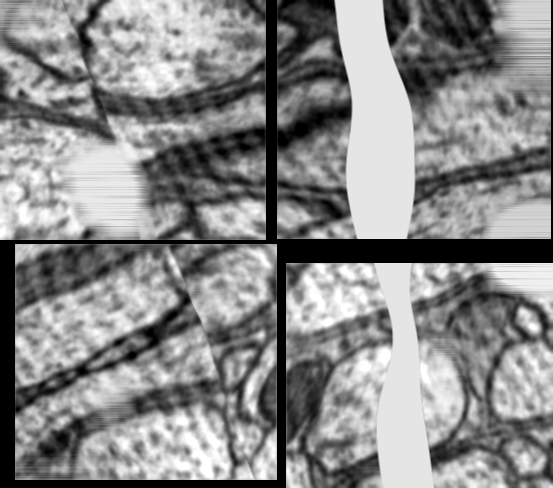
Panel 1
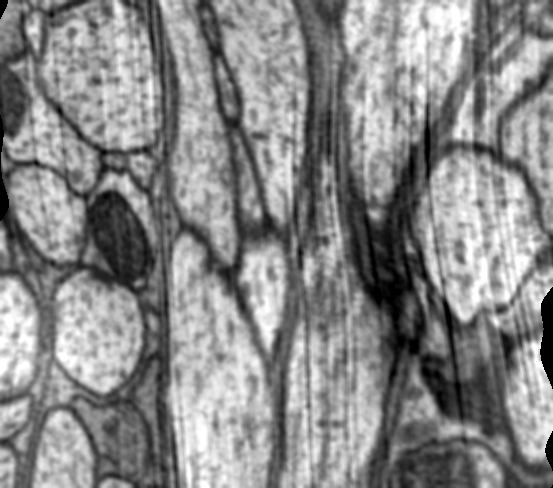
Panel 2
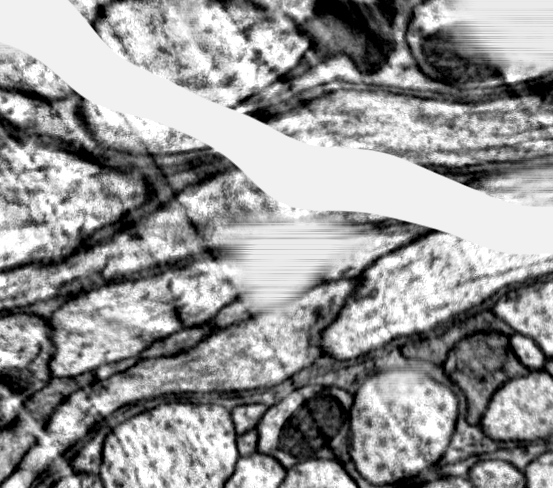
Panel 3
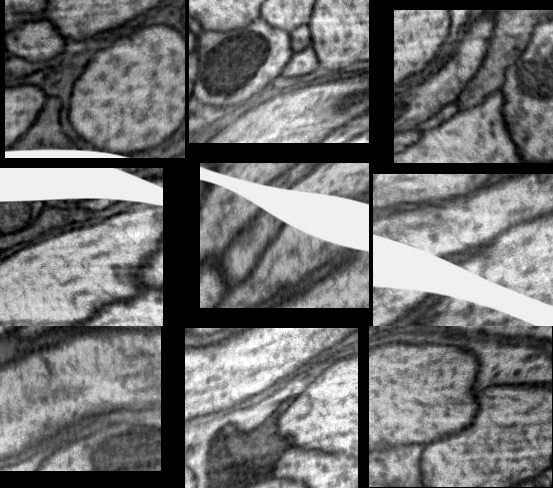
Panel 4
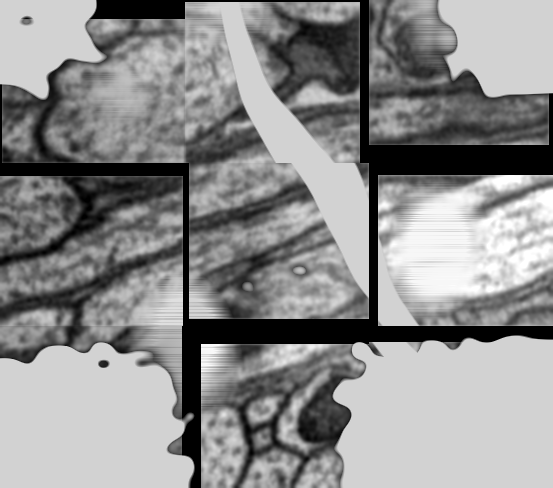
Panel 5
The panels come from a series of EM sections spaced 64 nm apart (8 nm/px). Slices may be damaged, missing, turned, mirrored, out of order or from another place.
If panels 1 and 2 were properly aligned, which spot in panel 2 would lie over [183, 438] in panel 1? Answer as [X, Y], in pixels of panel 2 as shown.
[133, 105]

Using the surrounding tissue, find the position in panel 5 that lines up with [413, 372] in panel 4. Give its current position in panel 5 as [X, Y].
[125, 127]

